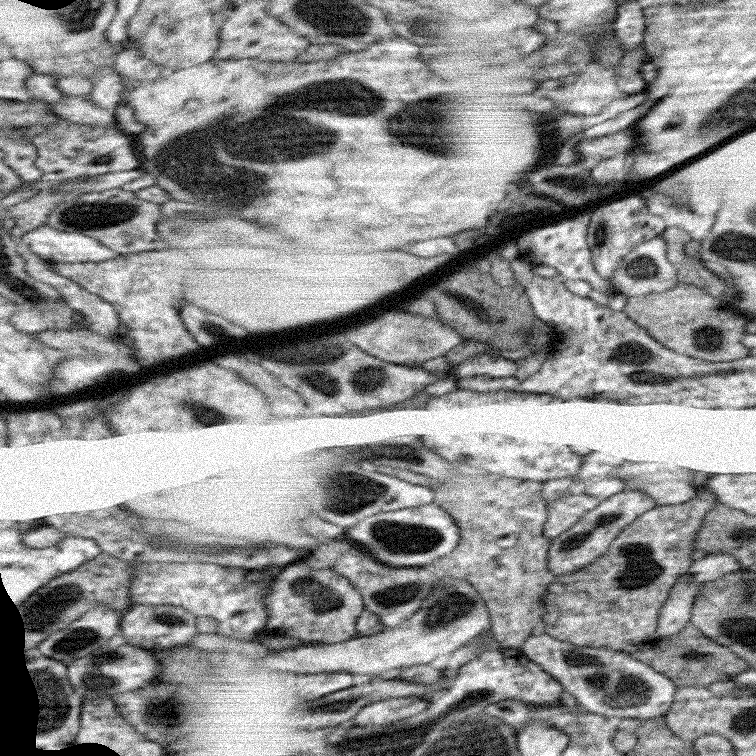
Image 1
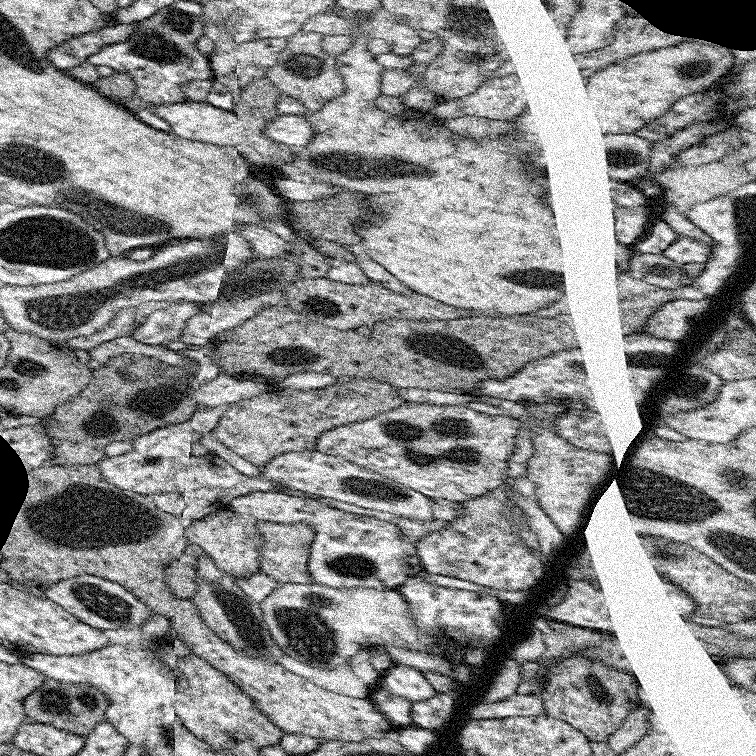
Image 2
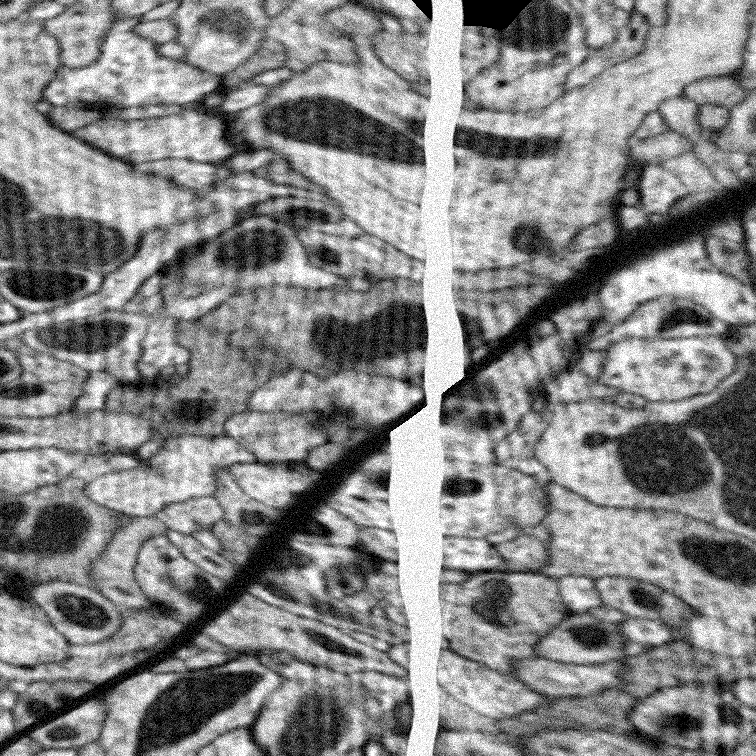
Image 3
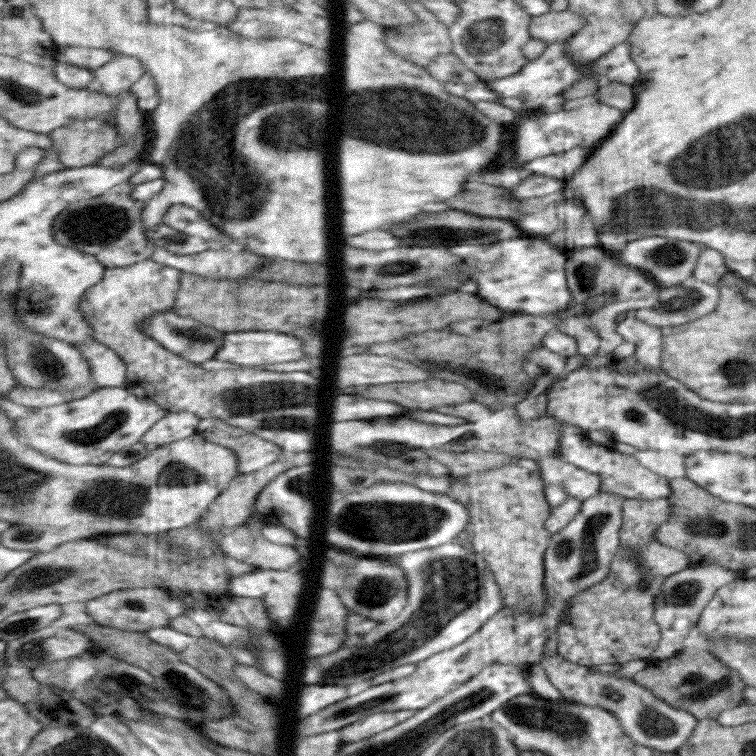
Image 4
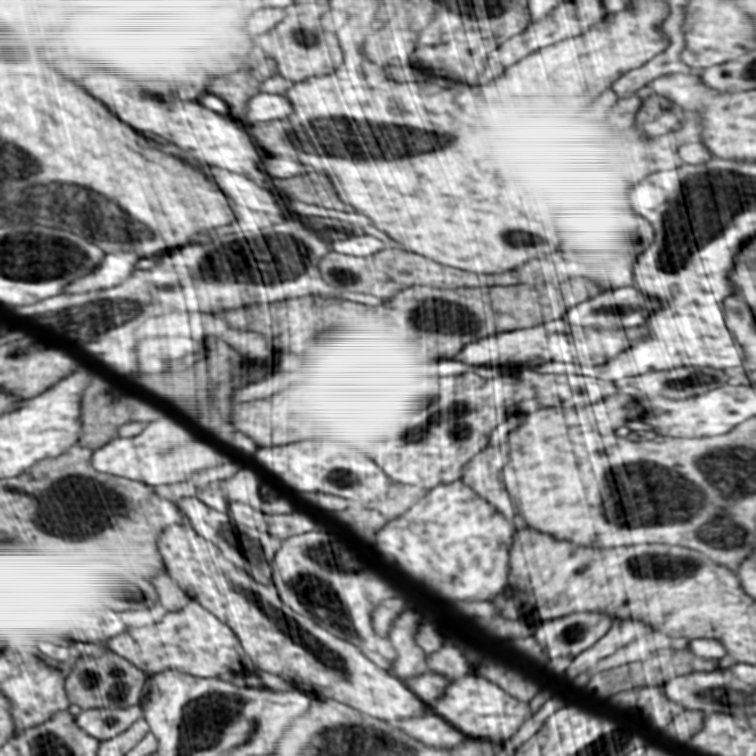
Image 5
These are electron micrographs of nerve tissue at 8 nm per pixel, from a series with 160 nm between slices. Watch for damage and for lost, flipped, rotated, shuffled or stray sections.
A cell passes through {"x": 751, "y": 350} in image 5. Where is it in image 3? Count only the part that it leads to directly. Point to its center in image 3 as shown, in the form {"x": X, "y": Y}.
{"x": 730, "y": 258}

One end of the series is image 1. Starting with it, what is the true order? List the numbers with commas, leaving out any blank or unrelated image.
1, 4, 3, 5, 2

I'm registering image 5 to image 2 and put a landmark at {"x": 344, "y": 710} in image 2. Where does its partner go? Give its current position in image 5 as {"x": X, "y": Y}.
{"x": 349, "y": 668}

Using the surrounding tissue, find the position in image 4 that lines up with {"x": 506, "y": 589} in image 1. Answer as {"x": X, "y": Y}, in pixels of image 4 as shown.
{"x": 513, "y": 581}

